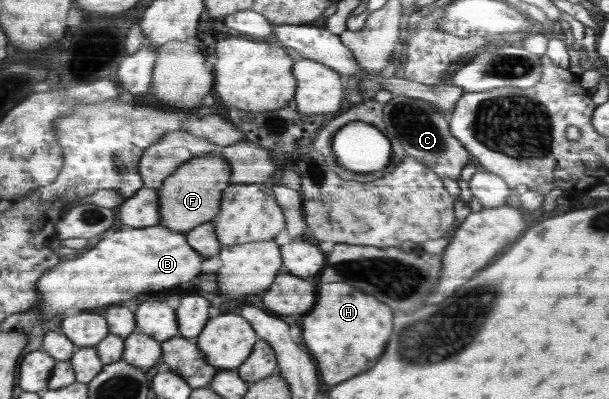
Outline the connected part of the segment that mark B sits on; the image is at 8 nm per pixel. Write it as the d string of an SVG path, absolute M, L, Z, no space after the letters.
M162 225L149 227L126 227L123 231L109 233L103 237L95 247L91 247L87 253L81 253L81 257L73 257L67 261L61 261L57 267L53 266L49 273L39 279L39 290L43 301L38 309L40 314L37 318L53 319L54 317L65 318L75 313L95 311L99 307L108 307L121 304L128 299L136 298L143 291L159 291L173 285L179 285L183 281L193 279L201 273L202 255L195 253L189 243L185 241L186 235L174 230L162 227Z

